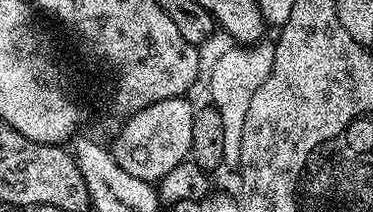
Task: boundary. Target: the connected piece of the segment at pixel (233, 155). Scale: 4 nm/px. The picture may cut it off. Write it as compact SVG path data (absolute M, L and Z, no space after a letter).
M261 41L251 45L232 45L229 51L224 51L212 63L212 72L208 75L208 87L212 90L211 106L218 109L222 117L223 152L224 167L230 169L239 168L240 154L242 153L242 129L246 125L246 112L250 109L250 100L254 93L258 93L258 88L266 82L266 77L270 77L270 69L274 69L274 49L275 42Z

